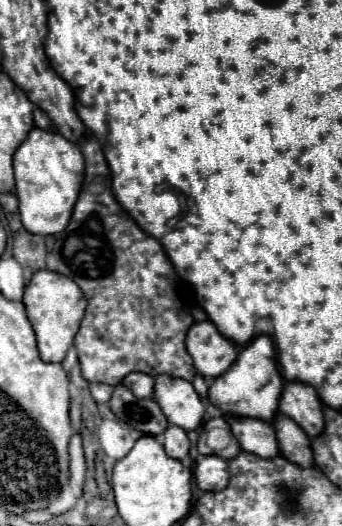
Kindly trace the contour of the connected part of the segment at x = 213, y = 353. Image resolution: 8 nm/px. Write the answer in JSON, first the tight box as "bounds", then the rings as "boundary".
{"bounds":[185,321,237,379],"boundary":[[[211,321],[193,323],[187,333],[185,347],[193,357],[197,373],[205,379],[223,375],[237,359],[235,343],[223,337]]]}

